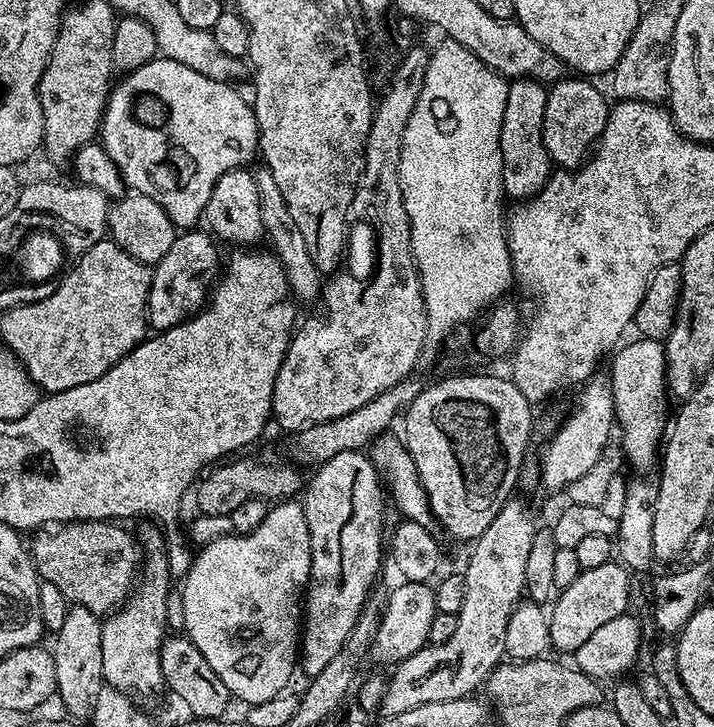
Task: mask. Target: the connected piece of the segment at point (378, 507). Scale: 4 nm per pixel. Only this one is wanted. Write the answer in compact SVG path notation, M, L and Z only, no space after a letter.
M363 451L334 454L326 463L315 469L312 481L307 481L302 492L302 503L306 514L306 526L310 526L310 550L312 569L306 595L302 600L302 635L298 668L308 678L322 674L323 668L342 650L358 614L373 591L372 583L380 572L380 556L386 552L386 528L384 532L384 506L382 504L382 477Z

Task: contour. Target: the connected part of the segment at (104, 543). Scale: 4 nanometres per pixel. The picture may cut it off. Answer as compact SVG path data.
M77 520L51 530L37 531L31 537L32 560L36 563L37 572L35 575L45 585L53 584L68 599L69 605L77 604L99 617L115 612L128 599L142 564L142 549L133 533L131 536L124 528L127 527L106 520Z

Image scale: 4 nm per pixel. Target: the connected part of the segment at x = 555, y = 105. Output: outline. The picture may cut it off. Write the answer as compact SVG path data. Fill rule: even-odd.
M561 78L548 88L546 118L542 122L542 142L553 165L560 170L575 170L592 155L608 121L610 100L588 78Z

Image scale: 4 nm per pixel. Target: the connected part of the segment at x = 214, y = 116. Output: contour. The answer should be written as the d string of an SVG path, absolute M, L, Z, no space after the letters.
M157 58L138 66L138 70L127 73L121 80L124 80L121 84L116 82L111 85L108 100L104 103L104 115L98 133L99 143L104 145L106 154L110 154L114 166L118 166L125 185L133 193L154 198L154 202L158 202L158 206L162 206L162 210L166 210L166 214L170 214L170 218L176 223L177 229L195 229L201 223L206 202L210 202L210 190L214 190L214 182L218 182L218 178L222 178L222 174L226 174L230 170L248 168L251 165L251 160L257 159L260 135L258 134L256 115L252 113L251 103L245 97L243 100L232 89L235 87L231 83L223 84L214 78L206 78L206 74L198 74L198 70L190 70L190 66L182 66L182 62L174 62L163 58Z

